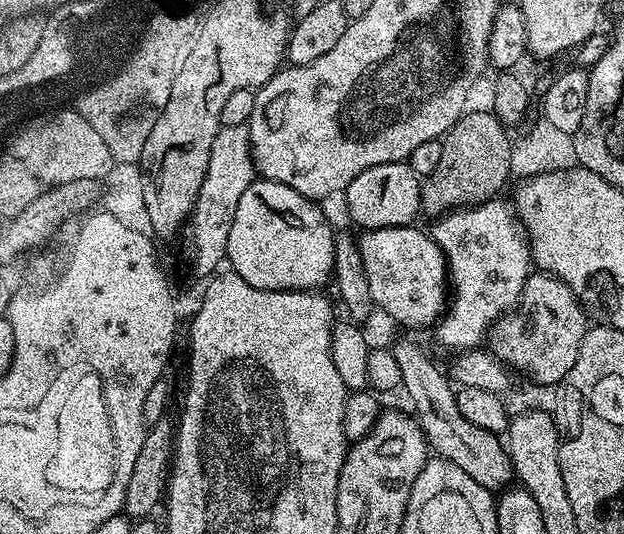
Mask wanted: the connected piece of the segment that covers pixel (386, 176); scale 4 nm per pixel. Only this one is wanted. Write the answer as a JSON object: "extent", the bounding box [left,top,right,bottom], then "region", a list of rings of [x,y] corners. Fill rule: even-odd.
{"extent":[344,161,422,230],"region":[[[393,161],[376,167],[368,167],[344,190],[346,209],[350,217],[359,225],[359,230],[387,229],[401,225],[413,226],[414,216],[419,216],[422,207],[422,187],[406,161]]]}

